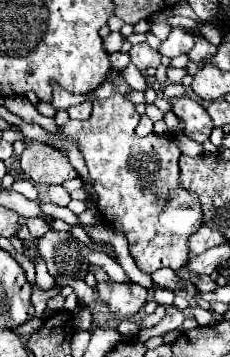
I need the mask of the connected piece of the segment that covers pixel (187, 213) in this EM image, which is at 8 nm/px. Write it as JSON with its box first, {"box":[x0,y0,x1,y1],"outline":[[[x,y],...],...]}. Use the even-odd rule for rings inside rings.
{"box":[61,93,203,273],"outline":[[[117,93],[109,99],[95,99],[91,117],[65,123],[61,137],[65,141],[77,139],[73,143],[87,163],[97,191],[97,207],[117,231],[125,233],[137,267],[145,273],[161,267],[181,269],[189,257],[187,239],[201,227],[203,211],[195,193],[179,187],[177,159],[181,151],[173,137],[157,133],[137,137],[135,125],[135,105]]]}

